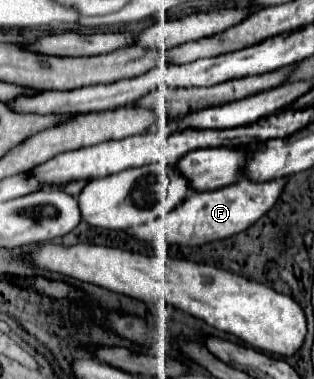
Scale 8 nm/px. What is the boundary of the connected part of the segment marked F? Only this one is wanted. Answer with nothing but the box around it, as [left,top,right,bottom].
[127,176,289,246]

